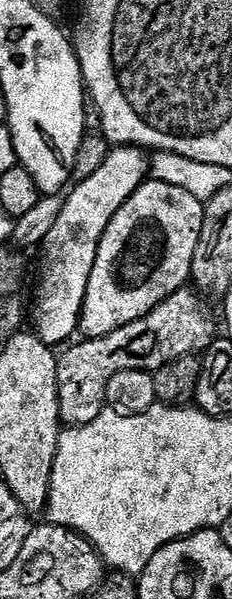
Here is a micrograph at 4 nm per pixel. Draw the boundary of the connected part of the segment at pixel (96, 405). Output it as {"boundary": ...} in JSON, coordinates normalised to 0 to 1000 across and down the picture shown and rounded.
{"boundary":[[[836,482],[763,486],[690,509],[672,509],[672,516],[569,536],[569,543],[500,549],[500,556],[466,556],[427,566],[358,564],[353,573],[302,576],[323,579],[289,578],[289,586],[263,588],[250,603],[254,701],[289,715],[358,713],[414,703],[414,696],[431,696],[448,683],[466,636],[483,636],[500,623],[655,623],[724,603],[759,603],[759,596],[884,588],[922,571],[931,554],[866,497],[875,494]]]}

